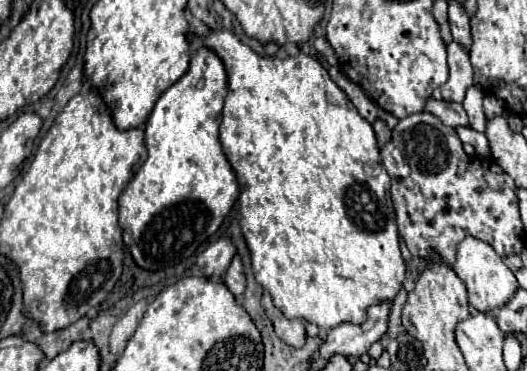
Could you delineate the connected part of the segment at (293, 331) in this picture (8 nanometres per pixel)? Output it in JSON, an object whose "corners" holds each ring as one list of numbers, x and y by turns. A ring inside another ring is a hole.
{"corners":[[264,290,264,294,262,294,262,306,264,306,264,310,266,310,270,322,274,324,276,334,278,334,286,344,290,344,290,346,294,346,294,348,300,348,300,346,304,344,304,340,306,340,304,320,300,320,300,318,288,320,280,310,274,308,272,298,270,298,270,294,268,294,266,290]]}

